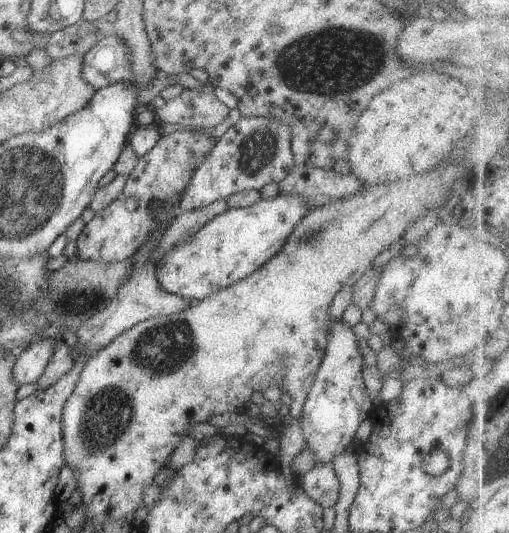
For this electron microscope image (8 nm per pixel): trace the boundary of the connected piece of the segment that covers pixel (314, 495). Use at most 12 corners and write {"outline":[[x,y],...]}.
{"outline":[[330,464],[300,476],[302,489],[323,509],[339,496]]}

